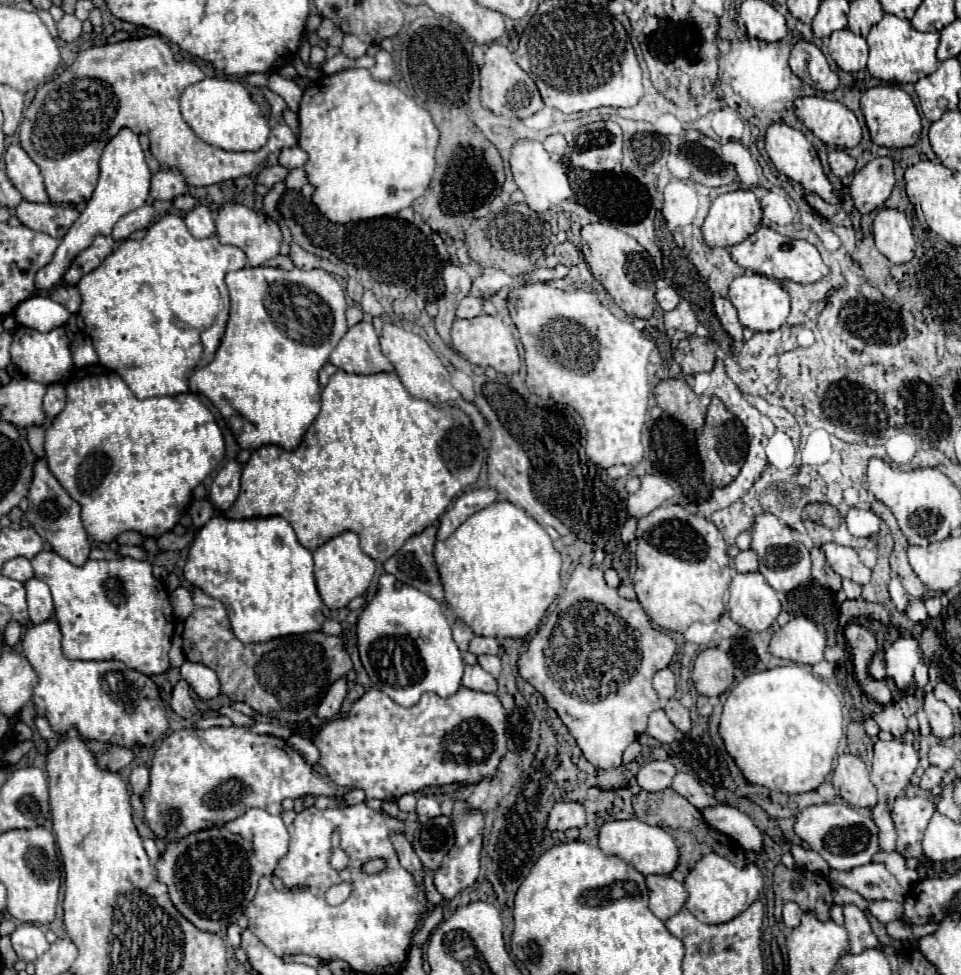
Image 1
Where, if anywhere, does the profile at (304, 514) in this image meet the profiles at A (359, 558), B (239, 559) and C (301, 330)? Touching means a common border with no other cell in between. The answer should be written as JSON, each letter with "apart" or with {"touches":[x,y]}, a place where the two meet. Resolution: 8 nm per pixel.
{"A":{"touches":[359,544]},"B":{"touches":[277,516]},"C":{"touches":[280,446]}}

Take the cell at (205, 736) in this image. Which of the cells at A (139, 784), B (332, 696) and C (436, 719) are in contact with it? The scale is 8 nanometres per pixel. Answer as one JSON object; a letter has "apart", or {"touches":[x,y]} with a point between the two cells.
{"A":{"touches":[148,784]},"B":"apart","C":{"touches":[331,783]}}

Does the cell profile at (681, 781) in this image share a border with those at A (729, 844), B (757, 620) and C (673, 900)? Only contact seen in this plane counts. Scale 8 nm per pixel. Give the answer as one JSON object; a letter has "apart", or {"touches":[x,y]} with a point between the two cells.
{"A":{"touches":[685,798]},"B":"apart","C":"apart"}

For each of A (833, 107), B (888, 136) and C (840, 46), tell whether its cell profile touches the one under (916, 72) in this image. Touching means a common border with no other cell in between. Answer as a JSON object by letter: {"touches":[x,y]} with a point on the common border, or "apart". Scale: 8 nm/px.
{"A":"apart","B":{"touches":[890,83]},"C":{"touches":[867,54]}}

